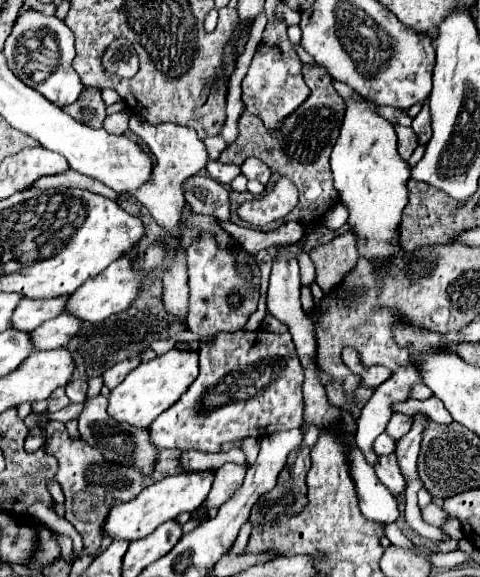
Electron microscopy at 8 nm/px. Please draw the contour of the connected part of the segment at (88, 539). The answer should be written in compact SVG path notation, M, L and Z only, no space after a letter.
M49 422L45 426L45 434L47 434L49 452L55 454L59 460L59 472L55 478L61 484L63 494L65 494L65 506L67 506L65 518L81 534L87 554L95 554L101 548L103 526L105 526L105 520L113 506L133 500L145 486L157 482L169 474L183 472L183 468L177 464L177 456L181 454L177 450L161 450L157 456L153 474L143 476L135 468L125 468L125 466L103 460L103 456L97 450L89 448L89 444L85 444L83 440L71 440L63 422Z

